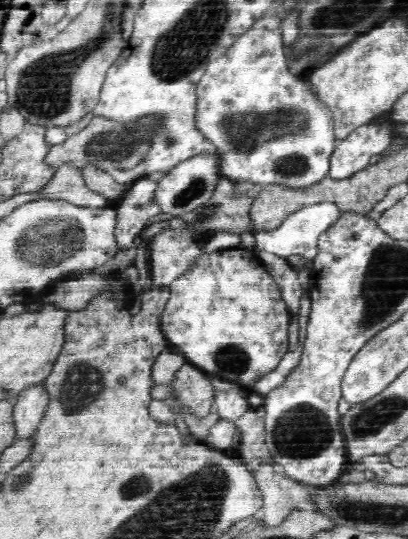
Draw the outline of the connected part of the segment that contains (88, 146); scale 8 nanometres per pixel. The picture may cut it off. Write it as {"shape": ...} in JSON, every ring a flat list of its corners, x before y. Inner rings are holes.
{"shape":[[145,116,133,121,115,121,104,117,95,117,91,123,81,131,73,134,64,142,51,146,47,155,48,167,61,165,74,165,81,171,85,163,96,164,101,171,109,173,110,171,129,171,135,169,141,159,147,157,151,149,151,141,155,133,159,131,161,122,157,116]]}

